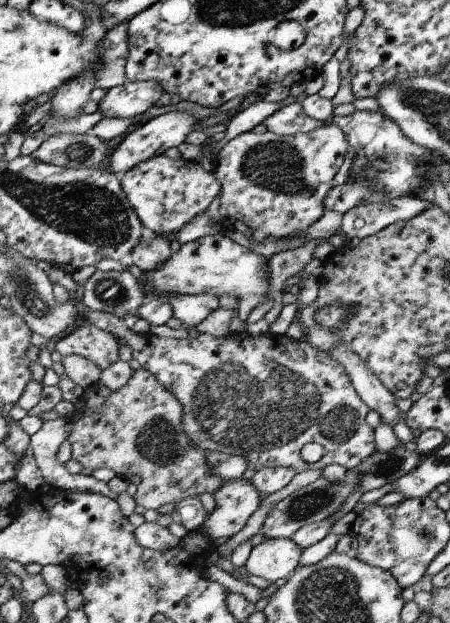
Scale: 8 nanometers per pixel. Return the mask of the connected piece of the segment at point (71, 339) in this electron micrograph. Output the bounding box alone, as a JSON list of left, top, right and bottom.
[54,323,121,371]

